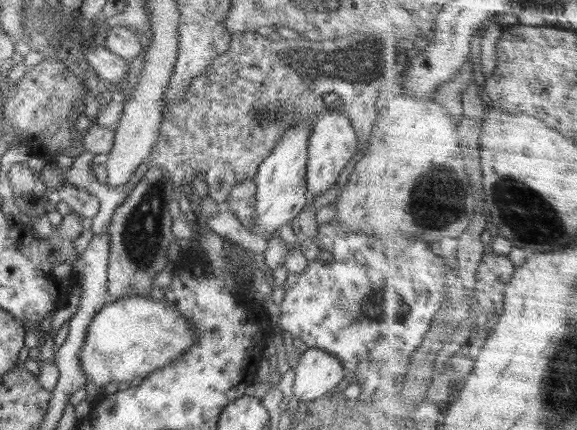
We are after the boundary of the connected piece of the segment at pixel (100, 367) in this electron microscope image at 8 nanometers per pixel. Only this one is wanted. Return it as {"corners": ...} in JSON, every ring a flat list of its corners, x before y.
{"corners":[[129,297,121,300,109,301,101,310,98,310,87,327,85,342,79,351,79,362,86,380,98,388,109,384,132,381,134,378,144,378,154,370,170,365,178,359,198,339,194,324,179,316,180,312,174,306,167,305,161,300,148,300,148,298]]}

